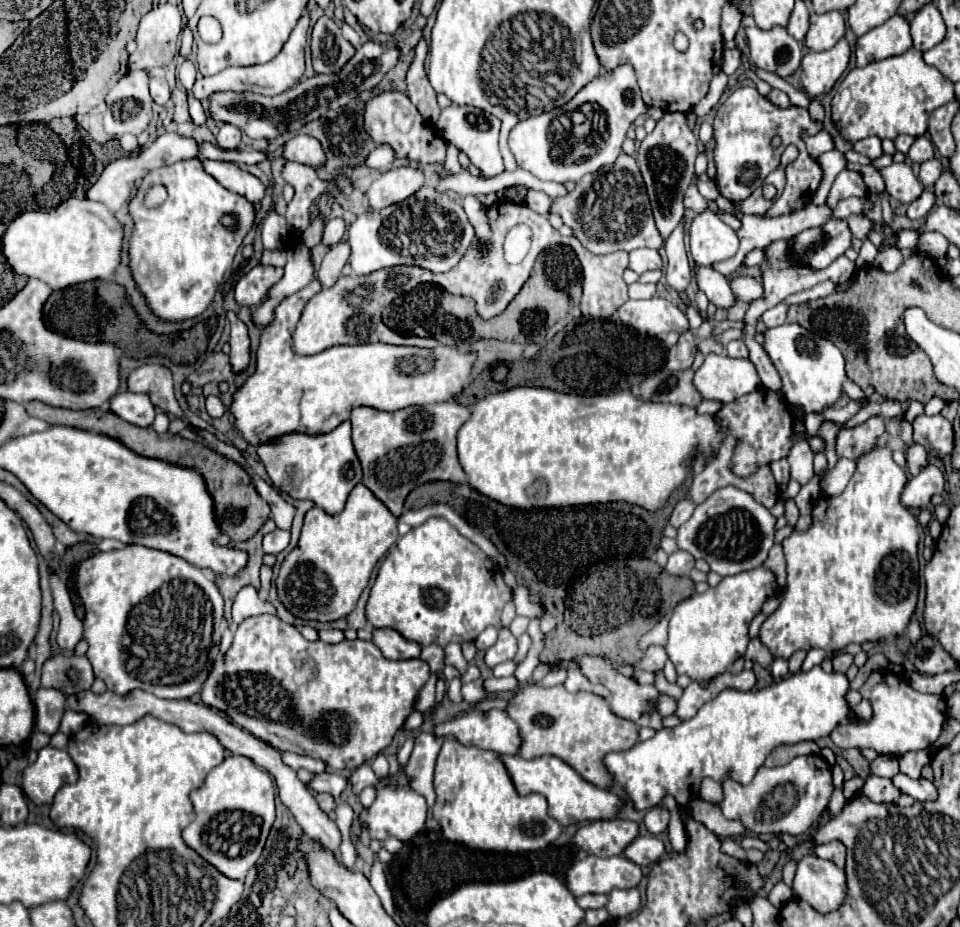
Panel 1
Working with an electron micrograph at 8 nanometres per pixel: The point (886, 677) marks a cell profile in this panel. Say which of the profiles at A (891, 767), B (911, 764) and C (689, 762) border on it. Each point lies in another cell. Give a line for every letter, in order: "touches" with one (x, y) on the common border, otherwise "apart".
A: touches (889, 755)
B: touches (913, 750)
C: touches (841, 723)

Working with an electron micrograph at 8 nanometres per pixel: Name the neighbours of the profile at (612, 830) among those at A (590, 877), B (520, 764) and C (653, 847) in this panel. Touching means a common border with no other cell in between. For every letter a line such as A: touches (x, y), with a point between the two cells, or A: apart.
A: touches (605, 856)
B: touches (595, 820)
C: touches (631, 842)

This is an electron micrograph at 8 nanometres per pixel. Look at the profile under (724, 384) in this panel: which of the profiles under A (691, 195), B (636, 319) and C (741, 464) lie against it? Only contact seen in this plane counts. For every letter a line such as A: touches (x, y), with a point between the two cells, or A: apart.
A: apart
B: apart
C: touches (742, 396)

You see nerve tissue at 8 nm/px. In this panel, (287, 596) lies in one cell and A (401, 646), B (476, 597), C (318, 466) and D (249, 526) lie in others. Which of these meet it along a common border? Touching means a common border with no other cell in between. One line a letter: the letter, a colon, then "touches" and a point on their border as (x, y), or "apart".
A: apart
B: touches (391, 547)
C: touches (343, 507)
D: apart

